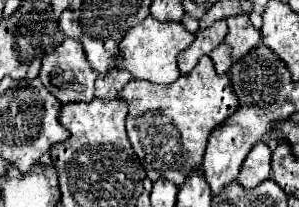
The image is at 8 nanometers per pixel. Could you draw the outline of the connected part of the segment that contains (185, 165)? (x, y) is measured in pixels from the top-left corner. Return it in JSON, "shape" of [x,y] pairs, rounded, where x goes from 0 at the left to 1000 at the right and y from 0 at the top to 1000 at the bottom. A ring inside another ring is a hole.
{"shape":[[[696,266],[575,411],[448,382],[421,401],[395,469],[428,498],[421,633],[488,845],[508,874],[562,865],[582,894],[615,884],[622,845],[649,807],[669,807],[702,633],[789,527],[789,459],[776,459],[769,382],[756,362],[722,362]]]}

